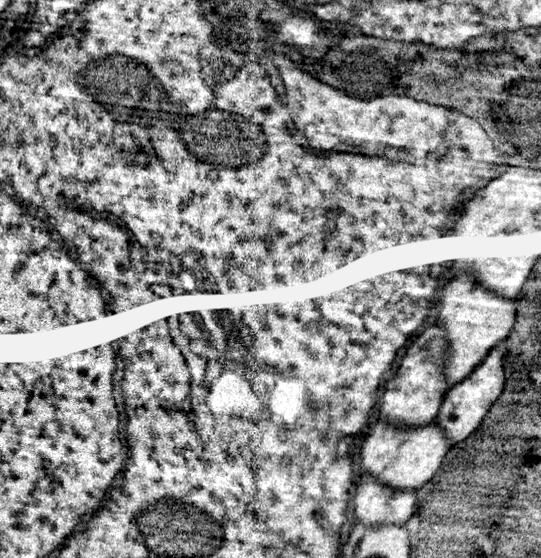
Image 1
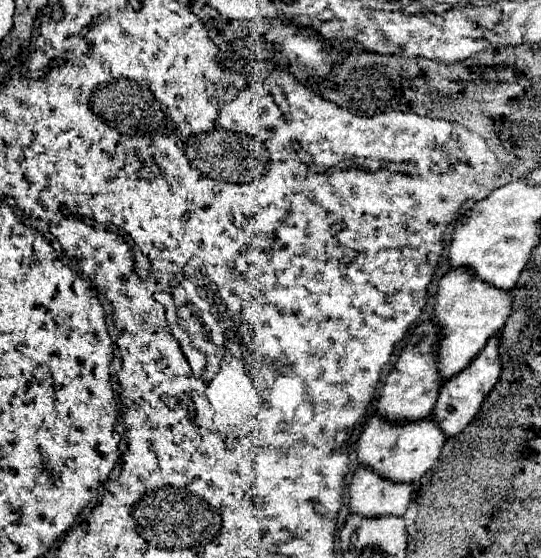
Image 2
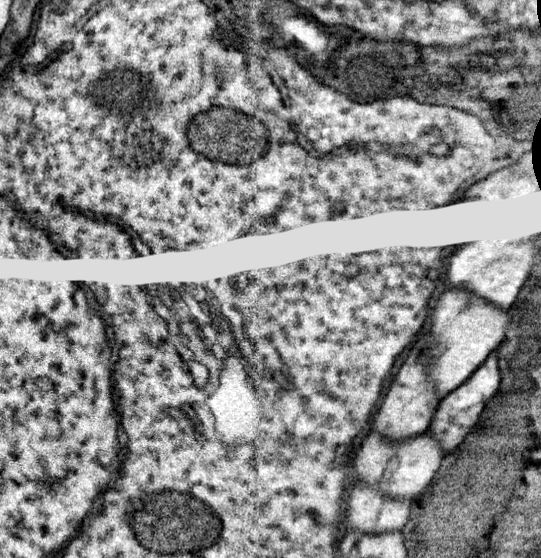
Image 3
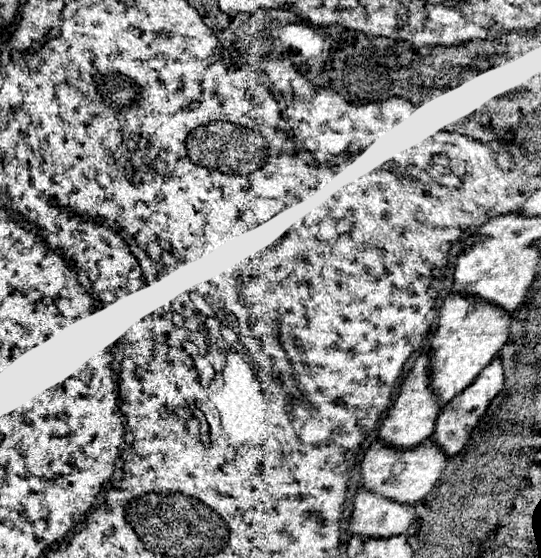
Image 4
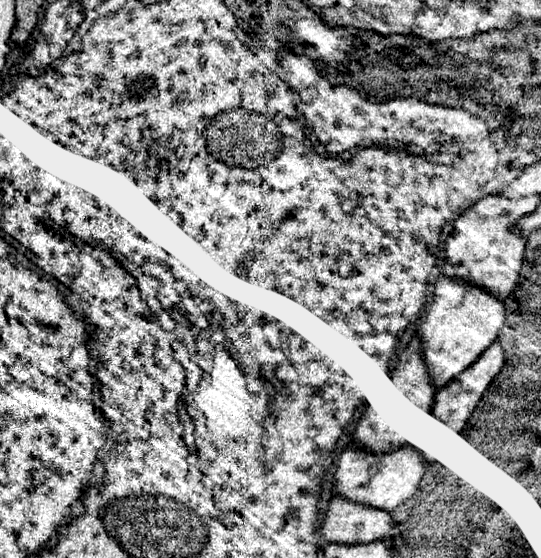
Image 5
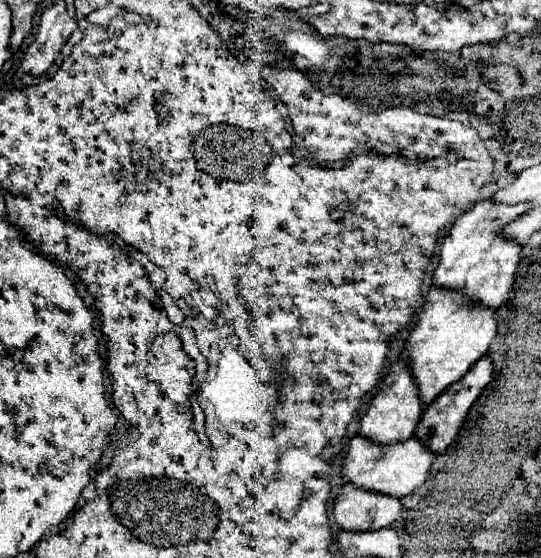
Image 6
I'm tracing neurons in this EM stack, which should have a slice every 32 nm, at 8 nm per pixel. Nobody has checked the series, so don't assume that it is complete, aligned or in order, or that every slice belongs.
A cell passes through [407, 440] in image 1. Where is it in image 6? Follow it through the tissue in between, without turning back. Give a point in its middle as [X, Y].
[396, 470]

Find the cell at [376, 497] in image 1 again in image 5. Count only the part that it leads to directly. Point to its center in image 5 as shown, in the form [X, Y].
[348, 524]

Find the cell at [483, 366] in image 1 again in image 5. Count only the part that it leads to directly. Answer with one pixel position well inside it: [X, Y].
[454, 404]

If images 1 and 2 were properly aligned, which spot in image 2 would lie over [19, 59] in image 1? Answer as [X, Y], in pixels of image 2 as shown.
[23, 82]

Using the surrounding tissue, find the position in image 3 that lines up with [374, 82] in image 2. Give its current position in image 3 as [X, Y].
[373, 70]

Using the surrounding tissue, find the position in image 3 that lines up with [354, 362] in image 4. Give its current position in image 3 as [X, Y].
[342, 354]

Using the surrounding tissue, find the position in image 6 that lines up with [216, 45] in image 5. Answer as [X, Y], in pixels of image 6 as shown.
[198, 66]

